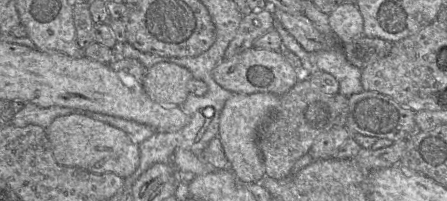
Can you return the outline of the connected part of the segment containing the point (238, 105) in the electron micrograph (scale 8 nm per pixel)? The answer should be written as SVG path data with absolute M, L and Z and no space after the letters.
M272 93L233 94L220 114L218 138L224 154L231 163L231 171L242 183L258 182L265 176L265 166L258 147L258 134L262 124L278 107L280 96Z

